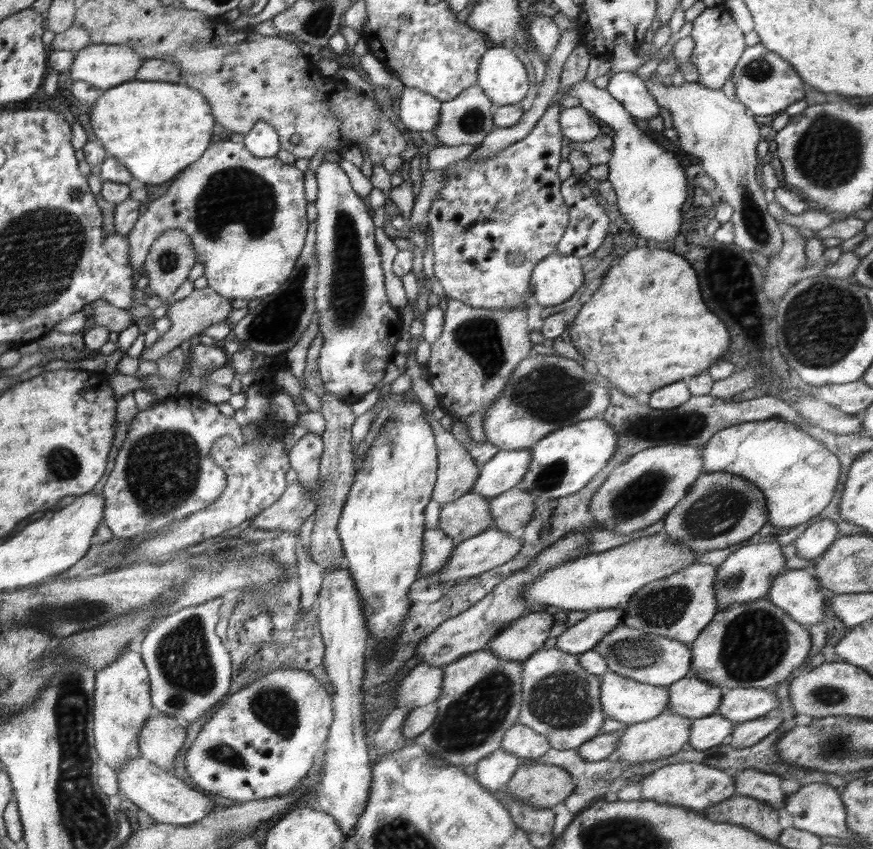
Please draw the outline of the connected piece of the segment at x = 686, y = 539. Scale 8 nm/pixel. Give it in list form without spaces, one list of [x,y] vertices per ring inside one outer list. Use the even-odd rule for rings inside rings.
[[[704,472],[685,498],[663,518],[663,530],[681,547],[690,547],[694,554],[701,555],[733,544],[744,544],[768,522],[768,518],[765,494],[754,483],[729,472]]]

